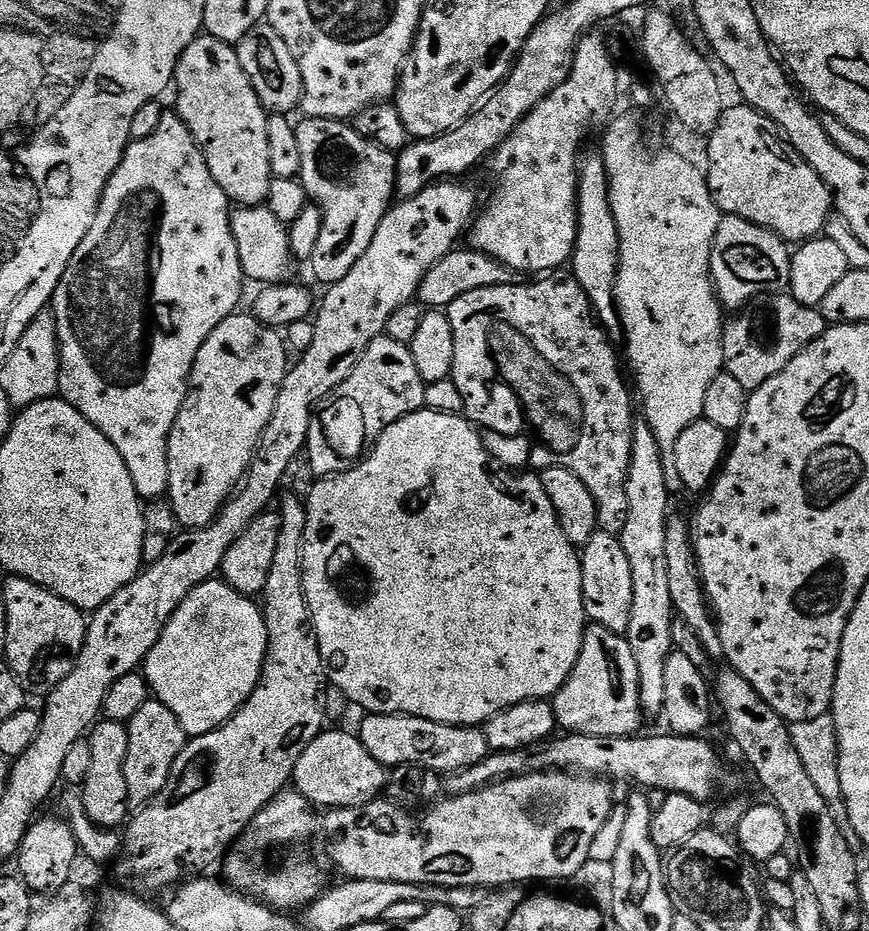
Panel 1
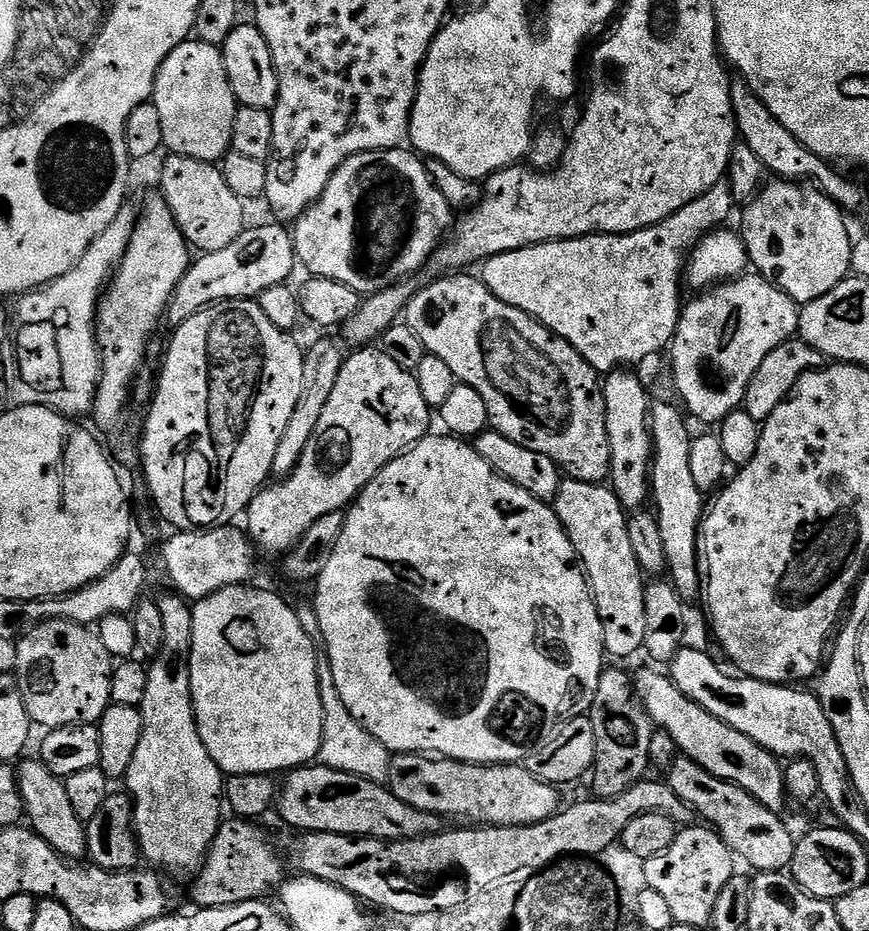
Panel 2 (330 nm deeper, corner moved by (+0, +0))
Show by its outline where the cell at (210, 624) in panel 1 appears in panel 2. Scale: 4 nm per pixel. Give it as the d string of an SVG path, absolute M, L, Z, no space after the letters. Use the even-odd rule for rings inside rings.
M235 584L229 588L218 590L210 594L205 600L197 600L192 604L194 618L194 638L190 650L190 690L192 691L192 705L196 715L198 734L202 734L202 742L206 750L210 750L210 758L219 766L221 772L228 776L242 774L279 774L289 770L311 765L319 757L322 746L322 694L320 693L320 675L318 666L321 657L316 657L318 644L313 637L302 630L302 622L298 622L298 614L293 605L288 605L276 592L267 592L264 588L252 588L243 584Z

